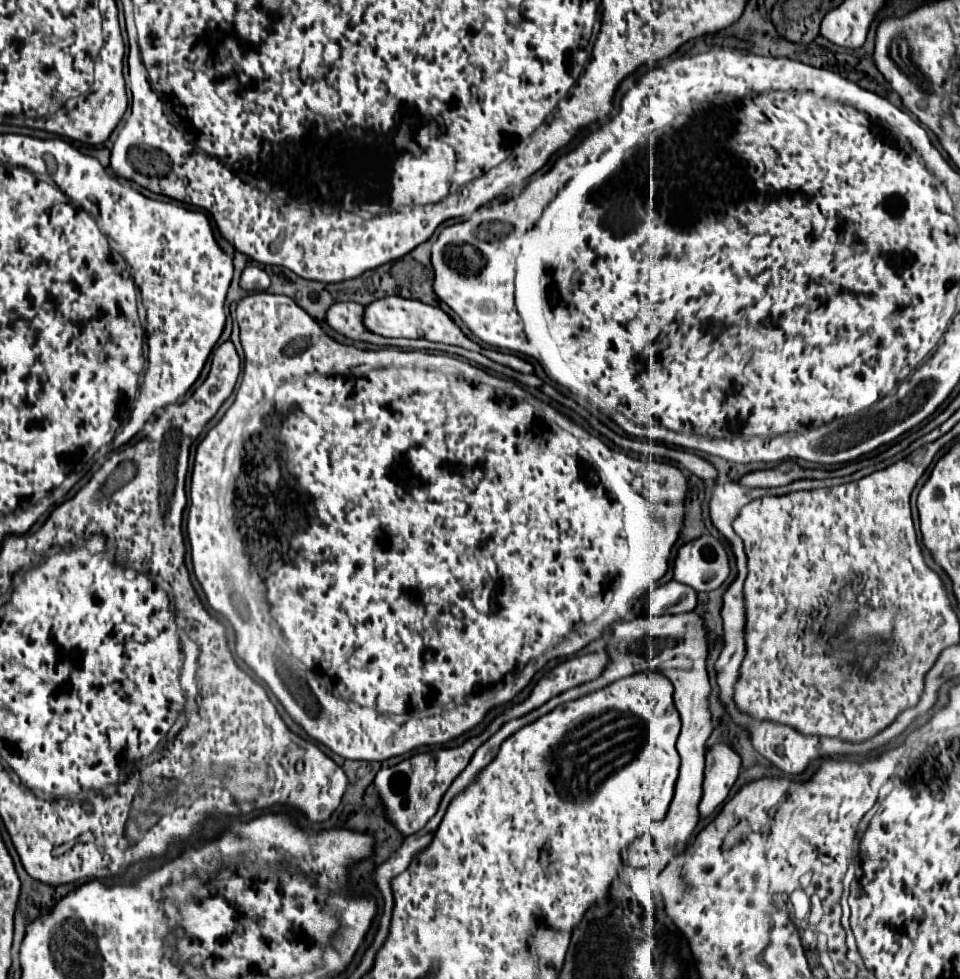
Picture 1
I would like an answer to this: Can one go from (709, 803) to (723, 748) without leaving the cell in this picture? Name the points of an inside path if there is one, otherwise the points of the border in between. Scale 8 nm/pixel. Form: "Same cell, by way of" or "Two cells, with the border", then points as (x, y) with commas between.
Same cell, by way of (720, 776)

